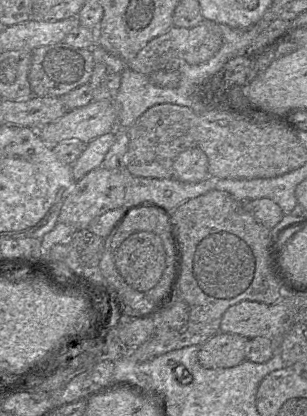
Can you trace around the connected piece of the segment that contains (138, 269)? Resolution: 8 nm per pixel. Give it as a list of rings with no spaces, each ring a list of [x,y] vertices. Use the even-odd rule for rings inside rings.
[[[140,231],[126,238],[115,252],[115,266],[132,288],[145,292],[162,278],[165,269],[165,250],[161,238]]]

